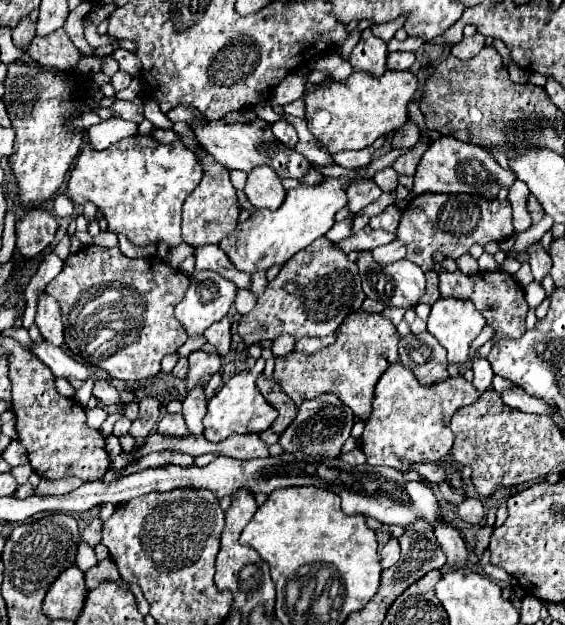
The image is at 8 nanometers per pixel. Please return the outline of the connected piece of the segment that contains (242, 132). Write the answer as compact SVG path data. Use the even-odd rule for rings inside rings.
M198 120L190 124L190 128L196 134L196 140L202 148L206 148L208 154L212 154L222 166L226 166L228 170L242 170L242 172L252 172L256 166L266 164L272 166L276 170L276 174L284 180L284 178L302 178L308 174L308 170L312 168L310 162L298 154L294 148L286 148L284 144L280 144L274 136L270 126L264 120L254 120L248 124L236 122L236 124L226 124L222 120L214 120L214 122L206 122L200 124Z

